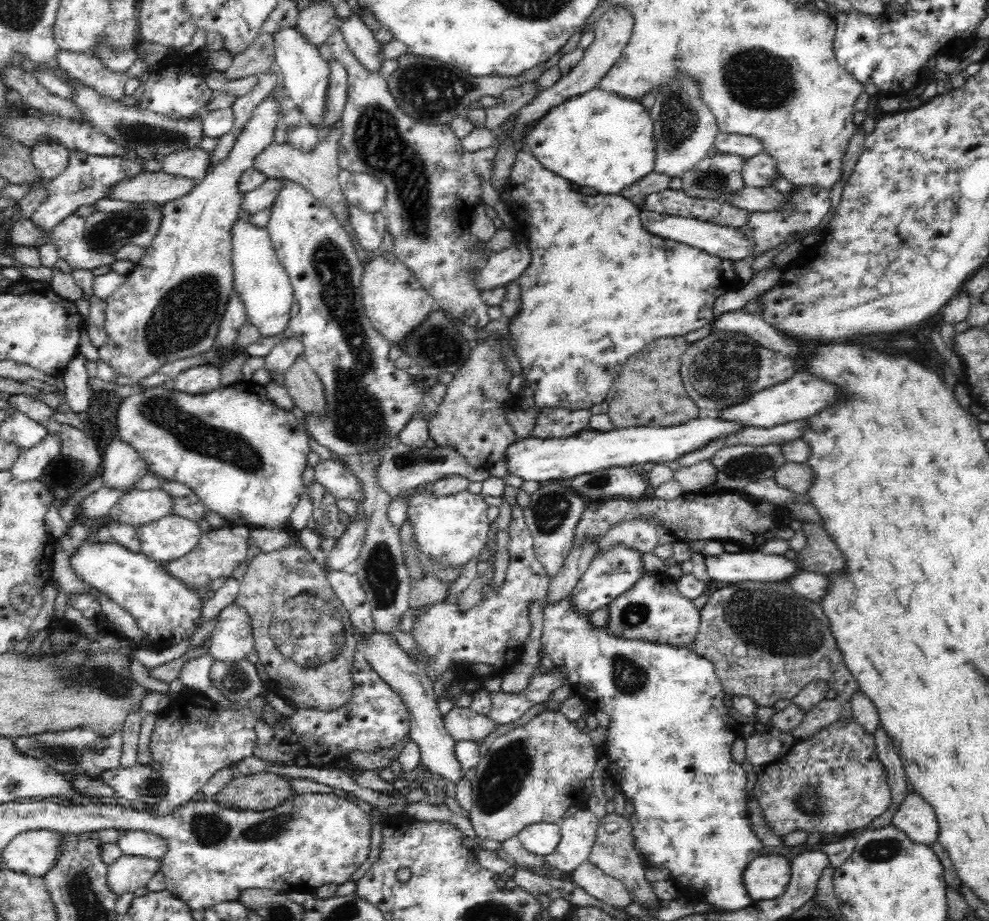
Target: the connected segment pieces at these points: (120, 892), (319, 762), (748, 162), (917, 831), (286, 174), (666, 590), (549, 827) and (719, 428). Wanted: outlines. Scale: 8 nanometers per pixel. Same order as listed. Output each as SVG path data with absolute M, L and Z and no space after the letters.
M121 855L107 871L108 889L118 898L147 887L150 878L159 872L160 862L146 857Z
M356 658L352 666L352 678L354 681L354 696L351 701L336 709L324 713L316 709L297 709L295 713L286 720L280 718L280 723L275 727L270 727L264 723L262 718L255 724L254 730L257 734L257 743L253 755L260 760L280 764L282 766L310 766L310 767L329 767L336 759L342 756L342 752L348 750L359 750L360 752L373 752L378 748L388 748L396 742L400 742L409 732L408 711L404 701L391 689L382 677L375 673L367 663L365 658Z
M764 151L744 159L741 175L743 185L753 188L770 187L775 178L780 178L776 161Z
M908 793L891 819L912 843L931 848L937 842L939 824L934 809L918 793Z
M342 117L336 120L332 129L320 136L319 143L314 150L308 152L302 152L294 148L291 144L276 143L272 141L268 143L266 148L262 148L262 152L258 152L258 156L252 158L252 167L262 172L267 178L280 179L291 181L292 183L301 185L308 189L324 206L327 206L334 213L334 216L340 221L340 224L347 230L347 233L351 236L354 246L356 247L359 259L364 265L364 262L368 262L368 258L372 256L371 251L366 251L358 247L358 239L356 239L356 233L352 231L352 225L350 221L346 219L348 216L348 209L346 209L346 197L340 187L336 170L338 170L339 164L339 144L343 136L343 124Z
M666 574L642 575L608 607L606 633L624 640L650 641L675 647L692 645L698 632L700 613L693 600L684 598L675 581Z
M537 822L536 824L523 828L517 836L524 848L532 854L546 857L552 854L561 839L560 823Z
M704 414L698 420L686 422L674 428L626 428L610 432L587 430L568 438L542 440L527 437L518 439L506 448L504 459L510 476L518 476L523 482L538 482L541 485L552 482L567 482L579 474L588 474L610 467L632 467L646 463L663 464L676 461L680 456L703 448L714 438L732 434L741 429L739 424L723 422L712 414Z

